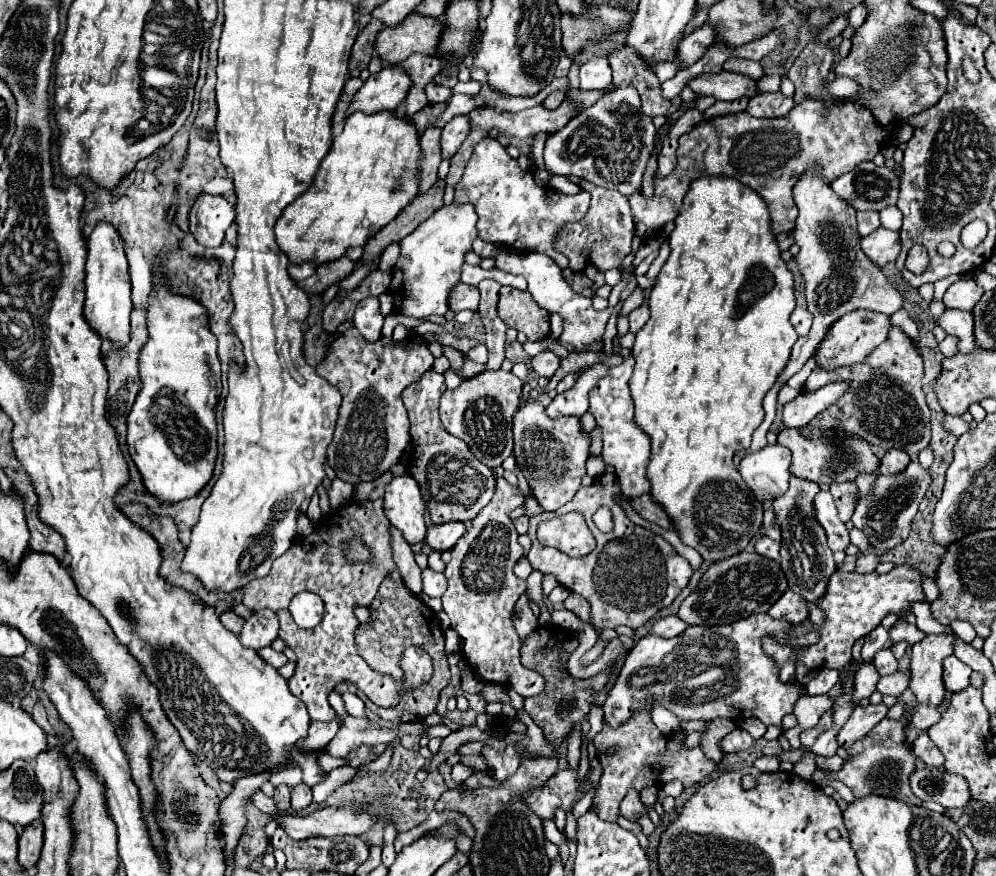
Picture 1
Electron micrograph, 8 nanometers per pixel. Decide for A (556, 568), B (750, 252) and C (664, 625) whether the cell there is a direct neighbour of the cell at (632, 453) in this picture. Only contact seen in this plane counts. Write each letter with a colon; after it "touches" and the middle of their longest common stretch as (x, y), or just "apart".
A: touches (619, 484)
B: touches (640, 424)
C: apart

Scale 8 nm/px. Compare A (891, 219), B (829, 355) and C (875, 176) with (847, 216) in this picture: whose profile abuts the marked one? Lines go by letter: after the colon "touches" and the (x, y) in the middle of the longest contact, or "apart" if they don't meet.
A: apart
B: touches (845, 313)
C: touches (842, 197)

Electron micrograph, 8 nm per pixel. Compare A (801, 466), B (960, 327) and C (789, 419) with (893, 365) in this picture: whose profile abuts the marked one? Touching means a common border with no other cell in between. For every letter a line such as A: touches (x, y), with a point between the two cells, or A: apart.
A: touches (865, 441)
B: apart
C: touches (825, 385)

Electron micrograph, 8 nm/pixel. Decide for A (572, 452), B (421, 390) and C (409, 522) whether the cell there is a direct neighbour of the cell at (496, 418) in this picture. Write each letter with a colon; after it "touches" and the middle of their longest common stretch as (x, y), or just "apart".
A: touches (511, 429)
B: touches (459, 438)
C: apart

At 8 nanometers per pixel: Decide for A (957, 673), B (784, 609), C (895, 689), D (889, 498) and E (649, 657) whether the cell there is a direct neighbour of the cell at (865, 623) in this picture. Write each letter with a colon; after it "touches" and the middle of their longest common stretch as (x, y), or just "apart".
A: apart
B: touches (800, 622)
C: apart
D: touches (863, 574)
E: touches (769, 655)

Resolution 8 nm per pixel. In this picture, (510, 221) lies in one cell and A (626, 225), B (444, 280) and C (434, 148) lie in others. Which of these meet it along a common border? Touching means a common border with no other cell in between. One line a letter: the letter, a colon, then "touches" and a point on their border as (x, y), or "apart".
A: touches (567, 226)
B: touches (475, 210)
C: apart

